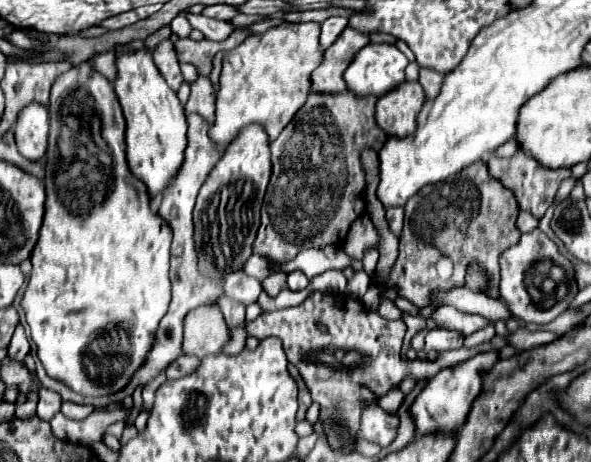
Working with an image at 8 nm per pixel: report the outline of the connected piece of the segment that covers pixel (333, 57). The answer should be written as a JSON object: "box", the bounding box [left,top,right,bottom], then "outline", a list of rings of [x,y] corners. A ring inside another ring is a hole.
{"box":[311,28,369,94],"outline":[[[351,28],[343,30],[343,34],[325,50],[323,62],[311,74],[311,88],[315,92],[327,94],[343,92],[347,88],[343,80],[343,70],[367,42],[369,38],[365,34],[359,34]]]}

